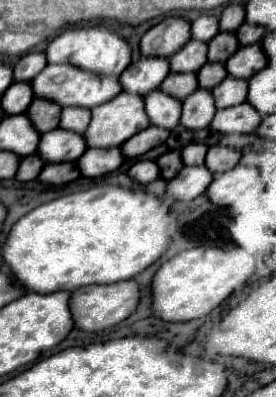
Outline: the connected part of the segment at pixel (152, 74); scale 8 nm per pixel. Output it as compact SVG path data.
M140 57L136 63L132 63L120 75L118 81L122 85L122 91L146 97L150 91L160 87L162 79L166 79L168 73L170 73L168 59L164 59L164 57Z

